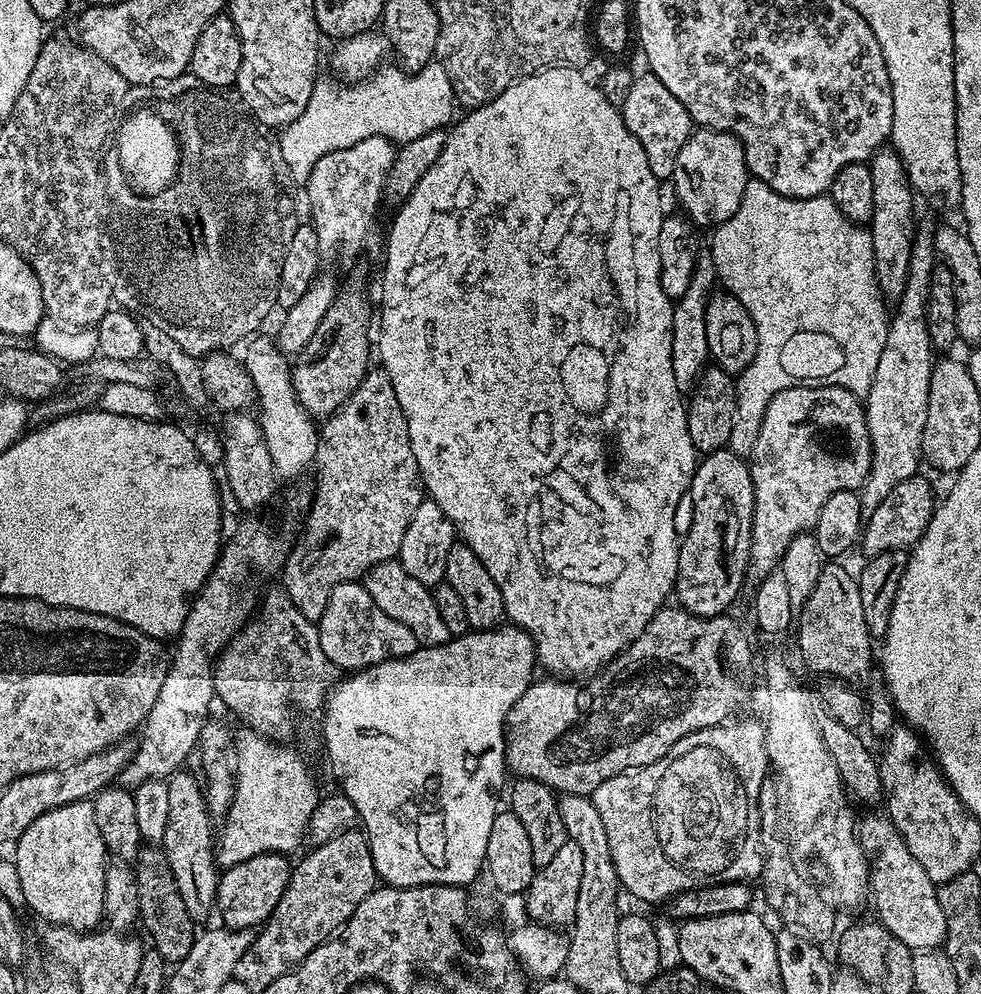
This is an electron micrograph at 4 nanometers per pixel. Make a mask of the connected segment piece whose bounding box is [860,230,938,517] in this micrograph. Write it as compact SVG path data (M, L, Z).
M924 230L917 231L916 239L910 250L910 268L906 274L906 290L902 290L894 313L888 322L886 346L882 346L882 358L878 358L878 370L874 370L874 382L870 386L866 399L863 401L866 414L866 430L870 430L870 446L872 447L872 461L870 474L864 480L864 487L860 492L862 514L868 517L882 506L882 498L898 486L898 482L906 482L906 478L917 475L921 471L922 430L926 426L926 410L928 409L928 395L932 381L932 366L934 363L934 349L930 342L930 332L926 330L926 302L930 290L930 278L938 263L938 253L931 235Z

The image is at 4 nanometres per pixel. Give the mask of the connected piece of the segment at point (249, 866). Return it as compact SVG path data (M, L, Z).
M266 852L258 854L257 857L249 858L246 862L239 862L233 868L223 869L219 873L220 881L216 887L216 902L214 905L218 916L220 912L219 923L225 928L259 929L264 921L270 918L274 906L278 906L278 902L290 882L293 865L291 863L288 864L288 859L289 857L287 855L279 852Z

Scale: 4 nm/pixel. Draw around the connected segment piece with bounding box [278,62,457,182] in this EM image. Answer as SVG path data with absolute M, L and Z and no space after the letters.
M439 62L409 73L396 66L388 67L371 73L365 84L348 84L345 88L339 88L332 80L317 79L304 113L278 136L291 179L307 181L310 170L314 170L320 158L334 150L354 146L354 142L362 142L362 138L385 136L399 146L414 142L414 138L422 138L422 134L430 134L430 130L447 125L453 119L452 104L457 103L457 98L452 91L450 74L446 74Z

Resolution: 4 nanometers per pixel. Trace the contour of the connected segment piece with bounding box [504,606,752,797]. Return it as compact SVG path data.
M665 606L663 608L659 608L654 614L654 618L650 623L646 626L646 630L642 630L642 634L638 637L637 640L628 648L624 649L623 652L620 653L619 656L614 657L610 661L608 665L610 665L610 672L614 672L614 678L602 678L602 684L606 682L608 686L606 686L606 692L610 694L610 696L602 696L602 710L586 710L584 708L584 702L582 702L582 698L580 698L580 684L576 682L569 682L564 678L548 678L552 680L540 680L540 678L533 679L532 683L528 685L528 689L524 691L522 694L522 698L518 698L518 702L514 702L514 706L508 712L508 719L506 721L506 735L504 738L504 762L509 773L513 772L513 777L523 778L526 780L537 780L538 782L542 782L546 786L550 786L553 792L557 794L563 794L566 796L587 796L591 797L591 794L594 790L598 790L598 786L602 786L602 782L606 782L606 778L614 778L618 774L622 774L623 772L630 772L634 768L641 768L642 766L646 766L650 762L658 762L658 758L662 758L665 754L670 750L670 746L674 746L674 742L678 742L682 738L686 738L690 734L694 734L698 730L702 730L703 728L715 728L717 724L723 724L725 721L729 719L728 716L732 711L735 710L736 707L739 706L740 703L744 700L744 691L748 688L748 679L752 676L752 644L748 641L748 636L743 632L742 629L739 628L738 625L735 624L734 621L730 618L731 615L723 614L714 617L696 617L692 613L688 613L686 609L679 606Z

